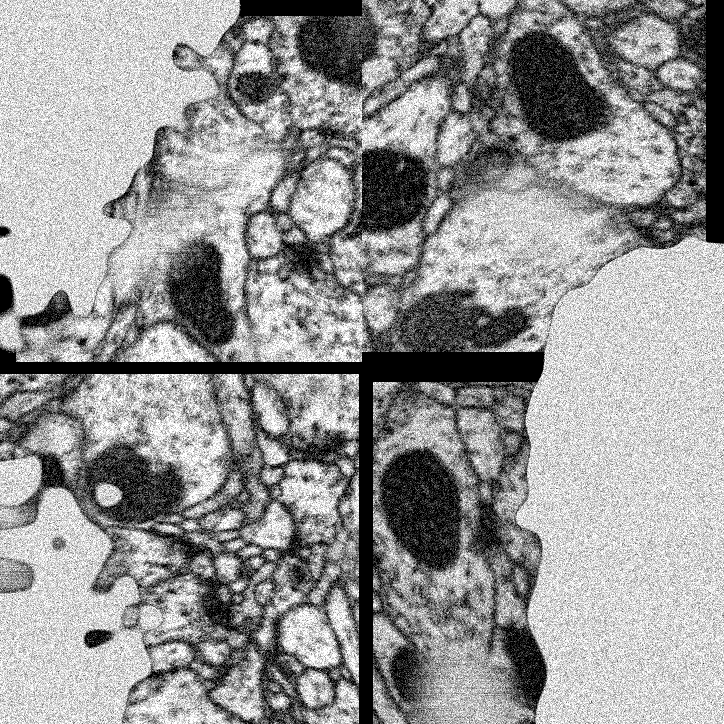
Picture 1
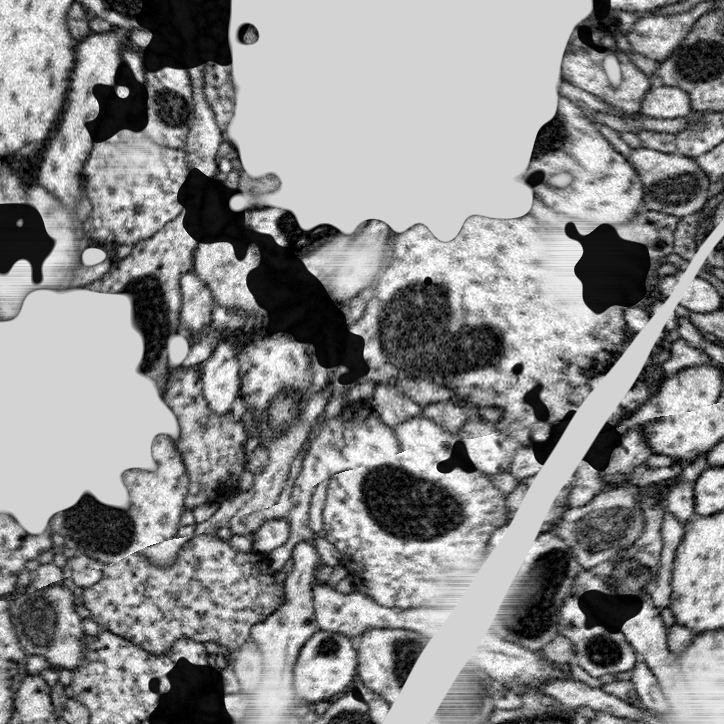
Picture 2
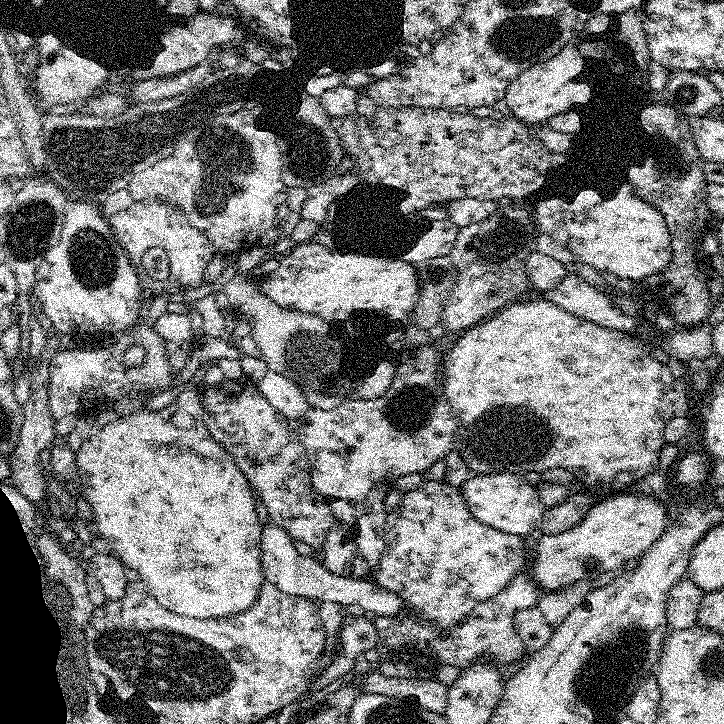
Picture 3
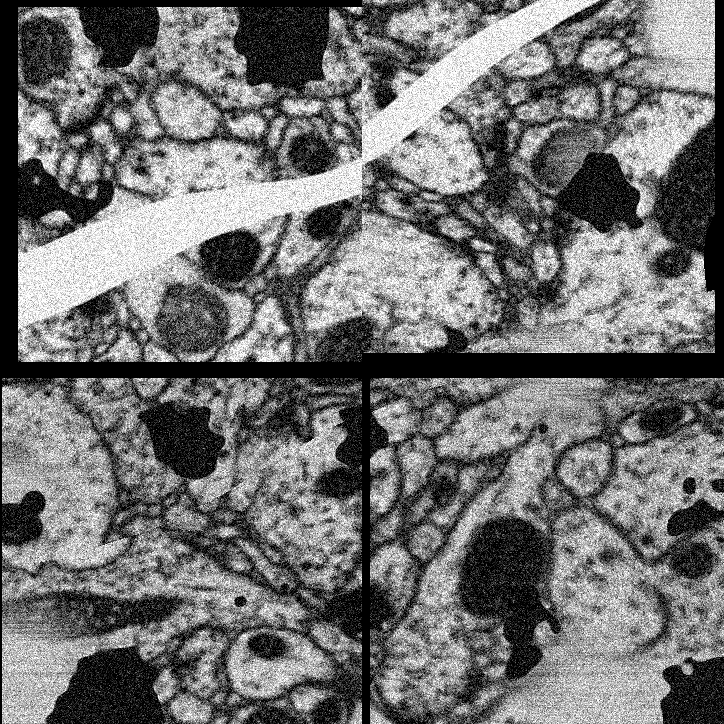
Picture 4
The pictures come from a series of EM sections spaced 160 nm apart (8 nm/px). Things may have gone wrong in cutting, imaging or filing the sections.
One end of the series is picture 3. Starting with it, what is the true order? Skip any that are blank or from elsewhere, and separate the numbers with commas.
3, 4, 2, 1

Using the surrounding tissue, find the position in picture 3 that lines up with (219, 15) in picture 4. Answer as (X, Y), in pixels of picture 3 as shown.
(404, 140)

